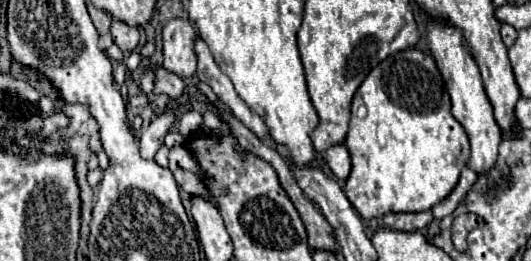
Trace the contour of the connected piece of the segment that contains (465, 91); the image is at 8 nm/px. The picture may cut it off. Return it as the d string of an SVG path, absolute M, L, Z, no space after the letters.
M430 19L428 21L428 47L430 47L434 61L444 77L444 83L448 87L448 95L452 99L452 115L458 119L458 123L468 133L470 147L472 147L468 167L476 173L490 171L498 159L498 145L502 141L502 129L498 127L498 123L494 119L494 111L486 97L478 65L476 65L474 57L470 55L468 45L462 39L462 31Z

